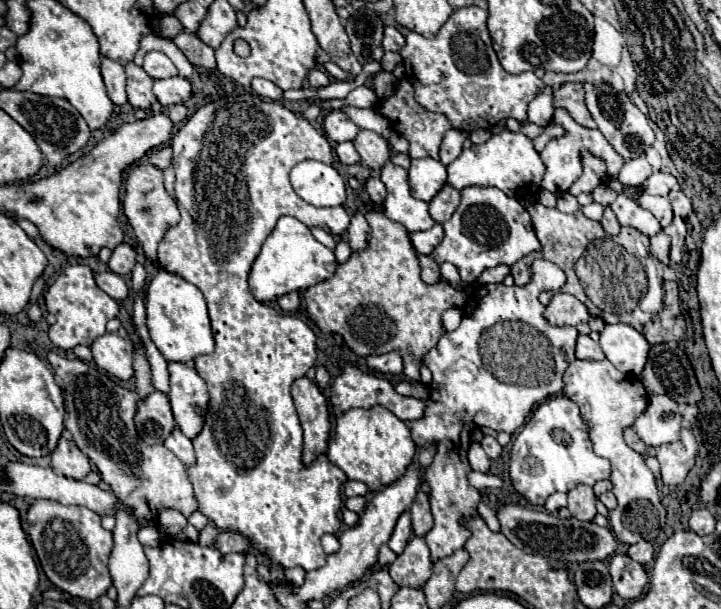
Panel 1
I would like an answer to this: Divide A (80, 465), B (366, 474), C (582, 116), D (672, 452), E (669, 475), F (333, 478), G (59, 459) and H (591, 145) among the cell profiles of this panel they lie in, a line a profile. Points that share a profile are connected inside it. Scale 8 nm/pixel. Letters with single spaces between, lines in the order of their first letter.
A G
B
C
D E
F
H

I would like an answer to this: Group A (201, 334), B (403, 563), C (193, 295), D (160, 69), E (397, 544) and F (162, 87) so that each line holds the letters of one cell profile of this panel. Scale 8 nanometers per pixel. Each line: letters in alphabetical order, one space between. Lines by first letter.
A C
B
D
E
F

